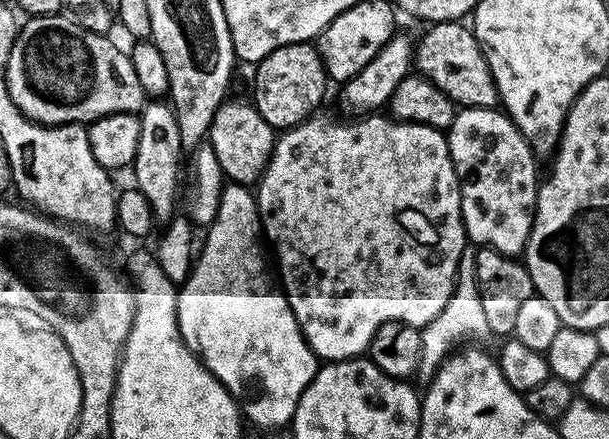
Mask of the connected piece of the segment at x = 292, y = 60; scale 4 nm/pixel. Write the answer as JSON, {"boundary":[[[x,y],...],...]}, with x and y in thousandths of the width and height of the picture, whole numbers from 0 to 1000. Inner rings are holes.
{"boundary":[[[494,93],[460,107],[422,141],[414,237],[453,298],[478,294],[517,255],[535,221],[535,155],[514,100]]]}

